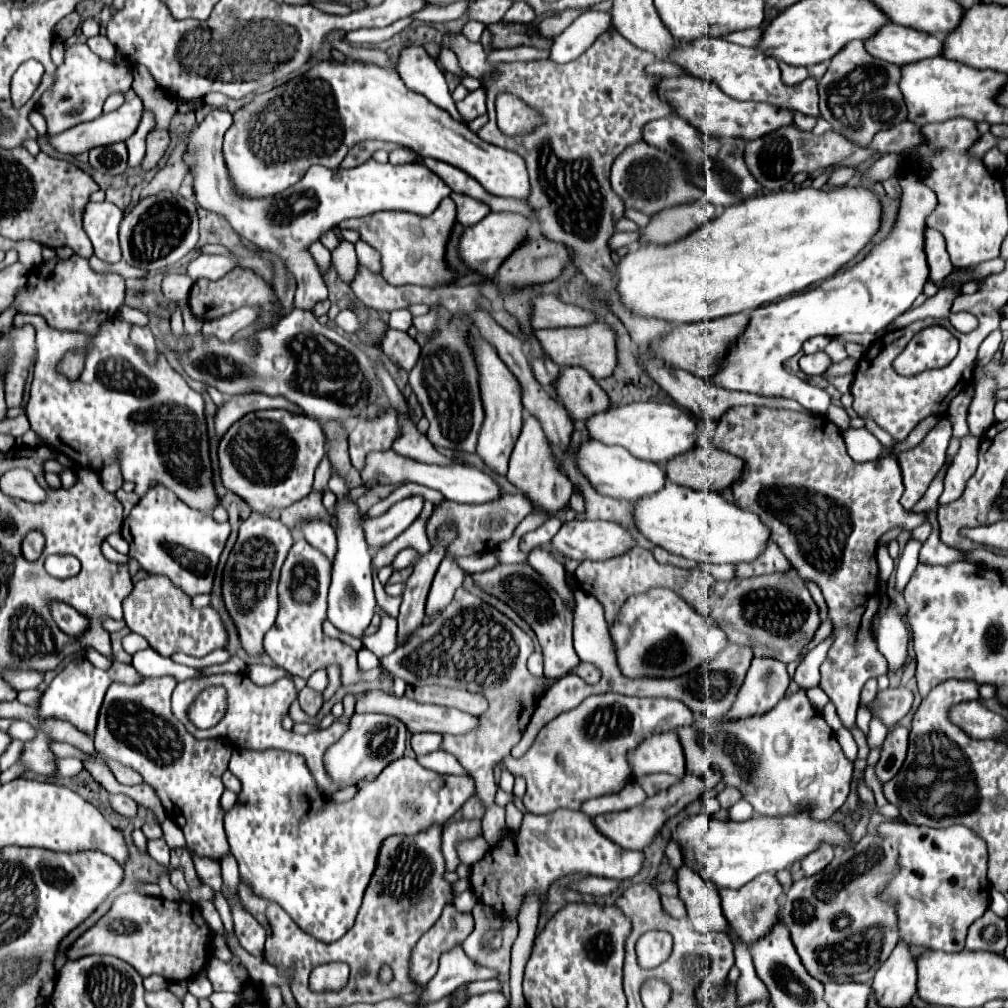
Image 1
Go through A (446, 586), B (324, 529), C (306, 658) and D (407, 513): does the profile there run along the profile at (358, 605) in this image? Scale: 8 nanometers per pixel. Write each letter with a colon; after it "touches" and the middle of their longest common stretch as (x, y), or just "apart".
A: apart
B: touches (337, 546)
C: touches (328, 590)
D: touches (364, 539)

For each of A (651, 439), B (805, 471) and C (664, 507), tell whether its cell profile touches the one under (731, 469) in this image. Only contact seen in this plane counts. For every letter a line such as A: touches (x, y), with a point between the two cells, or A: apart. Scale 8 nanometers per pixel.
A: touches (681, 453)
B: touches (731, 454)
C: touches (693, 488)

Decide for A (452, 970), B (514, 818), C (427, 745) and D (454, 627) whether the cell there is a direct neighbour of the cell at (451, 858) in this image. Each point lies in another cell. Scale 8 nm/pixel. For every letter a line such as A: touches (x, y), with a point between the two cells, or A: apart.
A: apart
B: apart
C: apart
D: touches (481, 826)

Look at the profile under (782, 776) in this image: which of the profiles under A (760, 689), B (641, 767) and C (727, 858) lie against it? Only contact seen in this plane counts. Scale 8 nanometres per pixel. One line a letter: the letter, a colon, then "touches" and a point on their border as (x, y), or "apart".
A: touches (754, 714)
B: touches (682, 750)
C: touches (793, 814)

